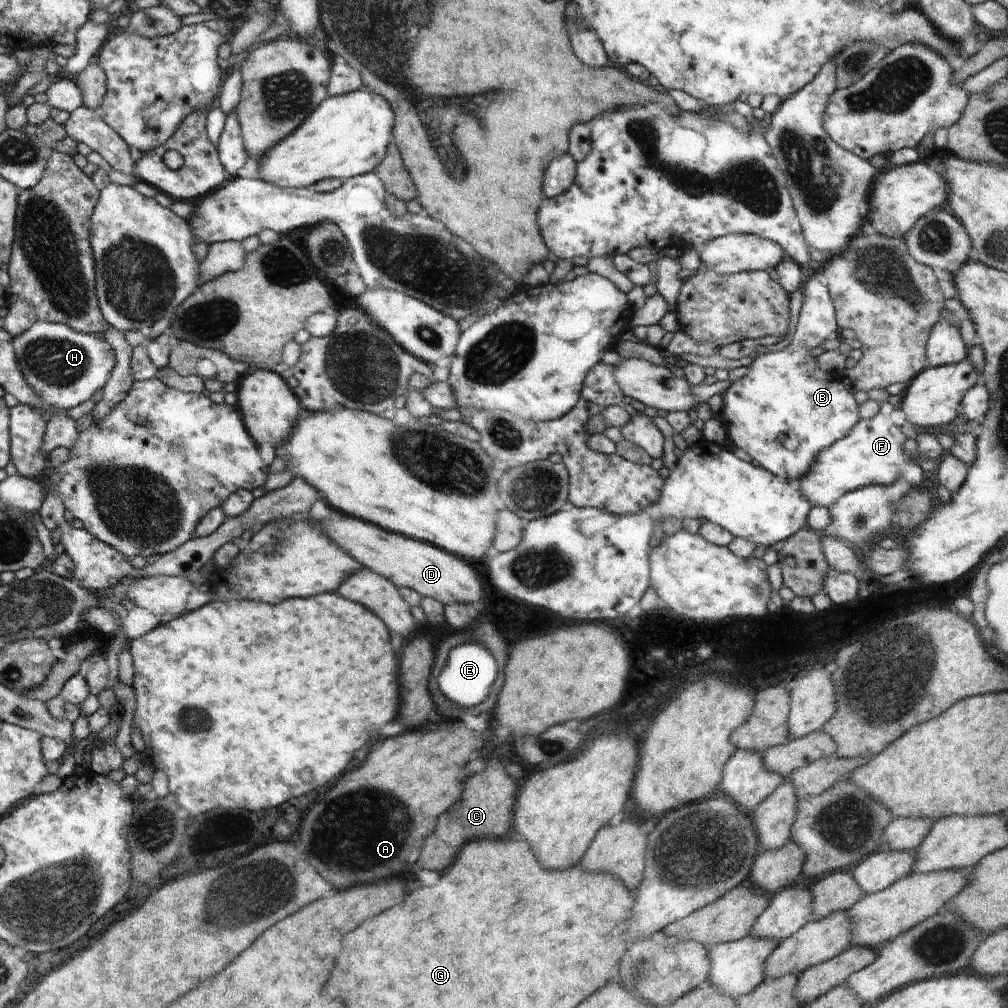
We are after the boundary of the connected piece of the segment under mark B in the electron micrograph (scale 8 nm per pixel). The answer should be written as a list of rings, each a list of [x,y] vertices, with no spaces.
[[[816,266],[813,271],[813,274],[805,275],[806,283],[800,288],[803,302],[790,345],[778,352],[762,354],[760,351],[760,356],[749,366],[750,373],[742,380],[733,382],[721,394],[723,409],[719,421],[726,429],[727,438],[733,443],[734,448],[744,450],[754,462],[758,462],[768,472],[793,482],[810,470],[821,450],[844,438],[859,421],[859,405],[854,399],[854,392],[843,383],[841,372],[825,372],[816,366],[815,358],[808,356],[808,350],[820,346],[830,334],[839,331],[835,319],[835,306],[825,277],[822,276],[822,270],[820,266]]]

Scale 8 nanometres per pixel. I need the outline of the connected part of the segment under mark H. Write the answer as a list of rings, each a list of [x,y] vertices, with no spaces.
[[[36,321],[25,333],[13,339],[18,366],[45,405],[60,407],[65,411],[92,398],[115,370],[116,358],[111,343],[76,332],[64,323]]]

